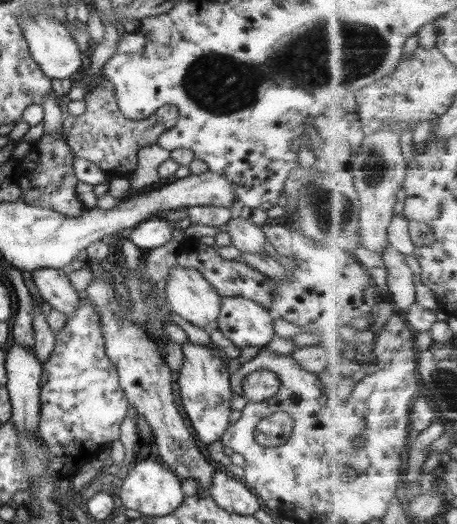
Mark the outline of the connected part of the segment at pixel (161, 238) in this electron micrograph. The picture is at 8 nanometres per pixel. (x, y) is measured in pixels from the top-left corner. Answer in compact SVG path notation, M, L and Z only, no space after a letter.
M152 217L144 220L141 224L128 232L127 238L139 249L146 252L148 249L160 246L172 239L172 228L167 221L161 221L159 218Z

